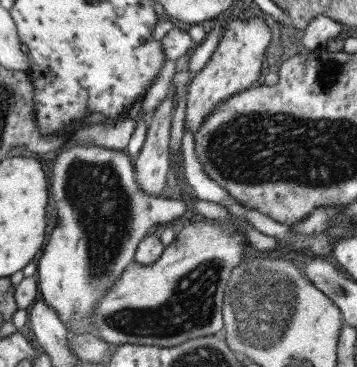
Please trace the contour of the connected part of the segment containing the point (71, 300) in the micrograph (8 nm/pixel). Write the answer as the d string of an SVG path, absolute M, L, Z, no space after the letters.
M75 144L67 150L58 151L52 160L52 172L48 180L49 196L54 200L57 223L48 236L48 241L38 258L35 273L38 274L38 290L48 307L56 311L58 319L66 327L66 332L86 333L90 326L90 313L94 303L110 289L118 279L122 269L134 261L134 249L146 232L164 222L175 222L184 211L188 210L195 218L226 220L231 218L224 206L215 202L200 200L169 199L142 194L134 180L133 163L125 151L114 151L100 146Z

